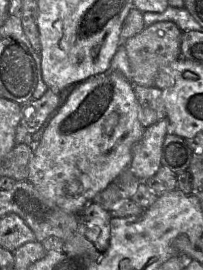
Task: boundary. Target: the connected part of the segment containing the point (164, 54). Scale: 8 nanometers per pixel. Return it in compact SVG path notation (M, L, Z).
M159 21L123 41L130 62L132 83L155 87L159 71L182 58L182 30L171 21Z

